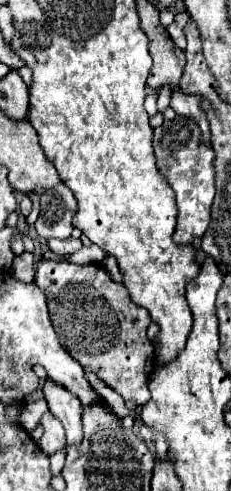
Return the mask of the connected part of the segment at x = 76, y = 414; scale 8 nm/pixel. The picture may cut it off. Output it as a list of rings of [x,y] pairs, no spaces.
[[[52,379],[44,383],[44,397],[48,401],[50,413],[60,419],[66,429],[68,443],[80,443],[82,437],[82,405],[76,395],[70,395],[66,387],[60,387]]]

